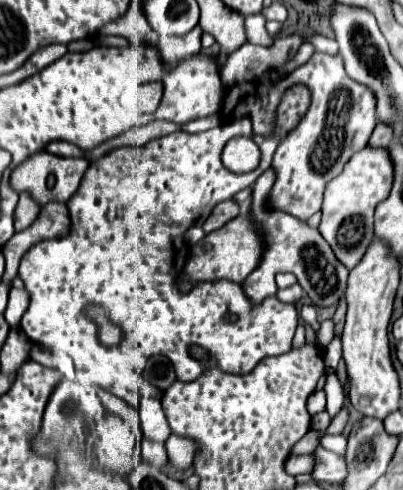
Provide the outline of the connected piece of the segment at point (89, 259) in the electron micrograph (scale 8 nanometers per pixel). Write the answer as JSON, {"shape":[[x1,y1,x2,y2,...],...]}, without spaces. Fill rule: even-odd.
{"shape":[[243,117,223,121,215,129,203,133,177,131,149,141,145,147,119,147,105,157,91,161,81,179,79,191,75,191,75,195,67,201,71,215,71,233,67,237,47,239,33,245,21,259,19,277,23,279,31,299,29,309,21,319,23,333,37,345,69,351,69,357,75,363,75,373,85,373,89,381,115,395,125,395,125,387,117,387,119,371,125,367,143,367,145,361,153,355,165,355,167,359,171,359,179,381,197,379,205,371,205,365,189,355,191,345,207,349,213,361,217,361,223,371,235,375,253,371,253,367,265,357,287,353,291,349,291,341,299,323,295,305,281,303,277,297,269,297,261,305,251,305,243,289,231,281,199,283,185,295,177,289,175,283,187,261,183,233,193,225,202,225,217,203,233,199,237,191,253,185,255,179,271,167,277,145,279,135,253,135,251,119],[237,135,253,137,261,149,259,167,241,175,231,173,221,163,221,151,225,143],[89,303,101,305,109,321,123,331,123,341,119,345,101,345,97,337,97,323,87,319,83,313],[231,311,233,315,237,315,235,321,229,321]]}

